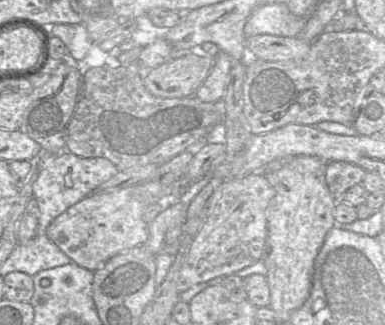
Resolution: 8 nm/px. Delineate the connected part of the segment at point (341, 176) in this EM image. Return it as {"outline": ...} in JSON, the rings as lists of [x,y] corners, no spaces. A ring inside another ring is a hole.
{"outline":[[[329,162],[325,168],[325,180],[330,193],[338,201],[350,187],[362,183],[366,172],[348,162]]]}

